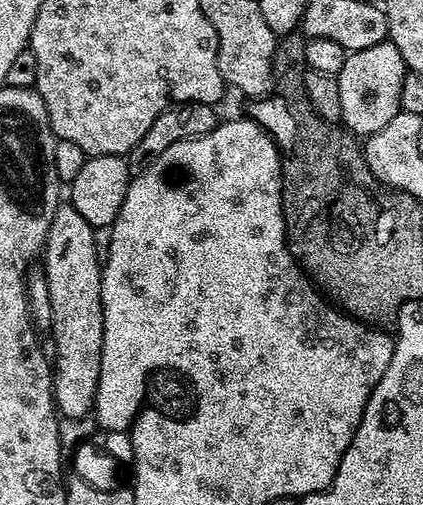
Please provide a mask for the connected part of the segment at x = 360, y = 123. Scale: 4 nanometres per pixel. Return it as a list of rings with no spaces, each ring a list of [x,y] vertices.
[[[388,38],[375,46],[367,46],[367,50],[346,55],[343,70],[336,78],[341,120],[354,137],[367,138],[383,130],[383,126],[387,126],[387,122],[391,122],[391,118],[395,118],[395,114],[401,111],[399,90],[403,90],[406,71],[403,54],[399,54],[399,50]]]

